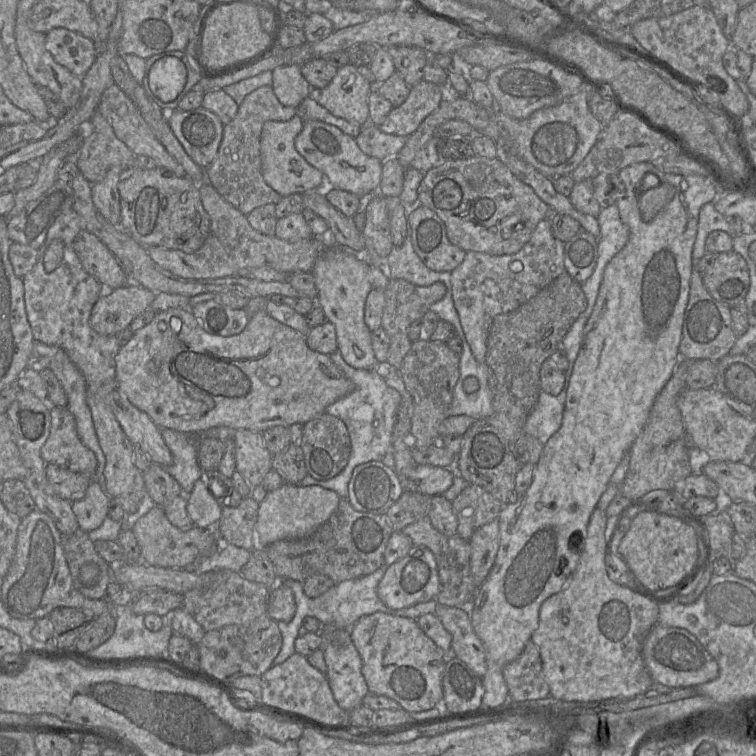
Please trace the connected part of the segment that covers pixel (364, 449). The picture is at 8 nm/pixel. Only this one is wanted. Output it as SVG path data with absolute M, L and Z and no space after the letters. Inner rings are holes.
M339 350L329 355L331 360L344 372L353 385L353 391L347 396L329 405L325 413L340 418L347 426L351 439L351 454L346 467L329 480L316 480L309 474L297 485L321 486L335 491L342 499L348 498L349 481L354 469L370 461L382 461L385 454L391 451L393 428L398 406L401 402L399 392L389 387L384 379L384 367L374 369L356 369L348 365Z

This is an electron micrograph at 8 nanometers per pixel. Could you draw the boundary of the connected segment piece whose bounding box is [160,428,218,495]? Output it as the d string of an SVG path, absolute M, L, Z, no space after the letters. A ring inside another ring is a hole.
M218 428L208 429L202 434L185 434L171 429L160 431L173 458L172 464L165 469L179 483L183 494L189 495L203 475L198 464L198 437L218 438Z

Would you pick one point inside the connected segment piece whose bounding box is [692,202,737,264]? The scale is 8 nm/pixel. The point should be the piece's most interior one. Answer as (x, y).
(710, 220)

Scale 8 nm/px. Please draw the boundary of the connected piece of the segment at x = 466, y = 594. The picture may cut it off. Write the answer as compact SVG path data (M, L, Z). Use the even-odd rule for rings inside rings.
M424 517L406 526L402 533L408 536L414 545L421 545L429 548L436 559L440 590L436 596L438 604L450 607L466 607L472 604L478 588L477 582L473 578L470 570L470 544L459 535L446 536L439 532L431 524L428 517Z

